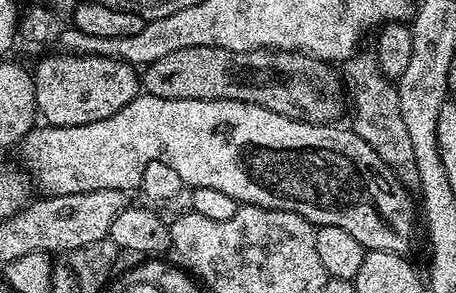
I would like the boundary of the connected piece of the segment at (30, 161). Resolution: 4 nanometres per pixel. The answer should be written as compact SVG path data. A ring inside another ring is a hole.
M144 93L138 95L122 111L102 119L98 123L86 123L85 125L50 125L45 124L44 129L34 127L20 142L18 152L24 162L23 168L30 174L31 180L37 186L40 185L48 195L61 197L67 193L85 193L86 191L98 191L99 189L122 189L133 191L145 184L146 176L144 172L148 169L151 161L161 161L164 165L169 165L173 169L175 176L183 184L197 189L198 187L214 187L224 194L230 195L240 205L257 205L267 209L281 209L297 213L319 227L329 225L330 227L342 227L342 231L347 231L349 235L354 235L358 243L362 243L365 250L377 249L378 251L390 251L401 255L407 254L408 248L412 245L412 240L416 237L416 221L418 225L418 205L410 198L409 190L404 188L404 184L394 175L394 171L373 149L366 144L363 139L352 132L351 128L335 129L337 126L332 123L313 123L311 121L297 121L295 117L283 117L281 113L275 113L269 109L264 109L260 105L249 105L247 101L199 101L198 99L158 99L154 95Z

